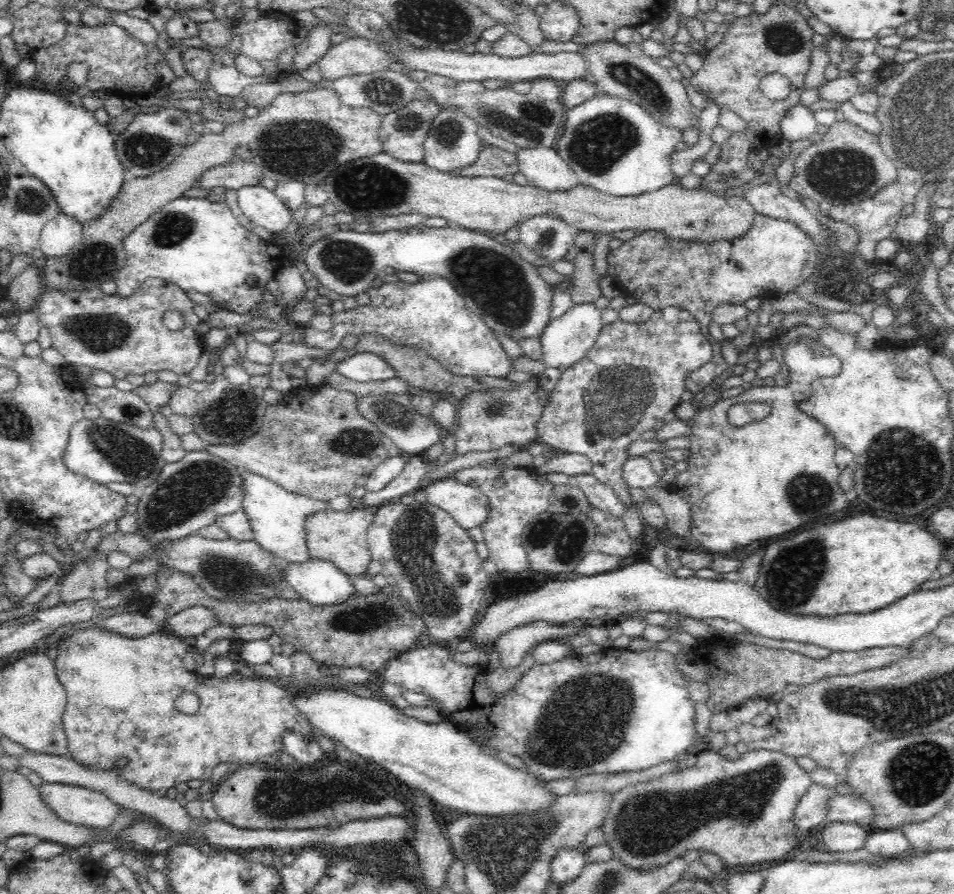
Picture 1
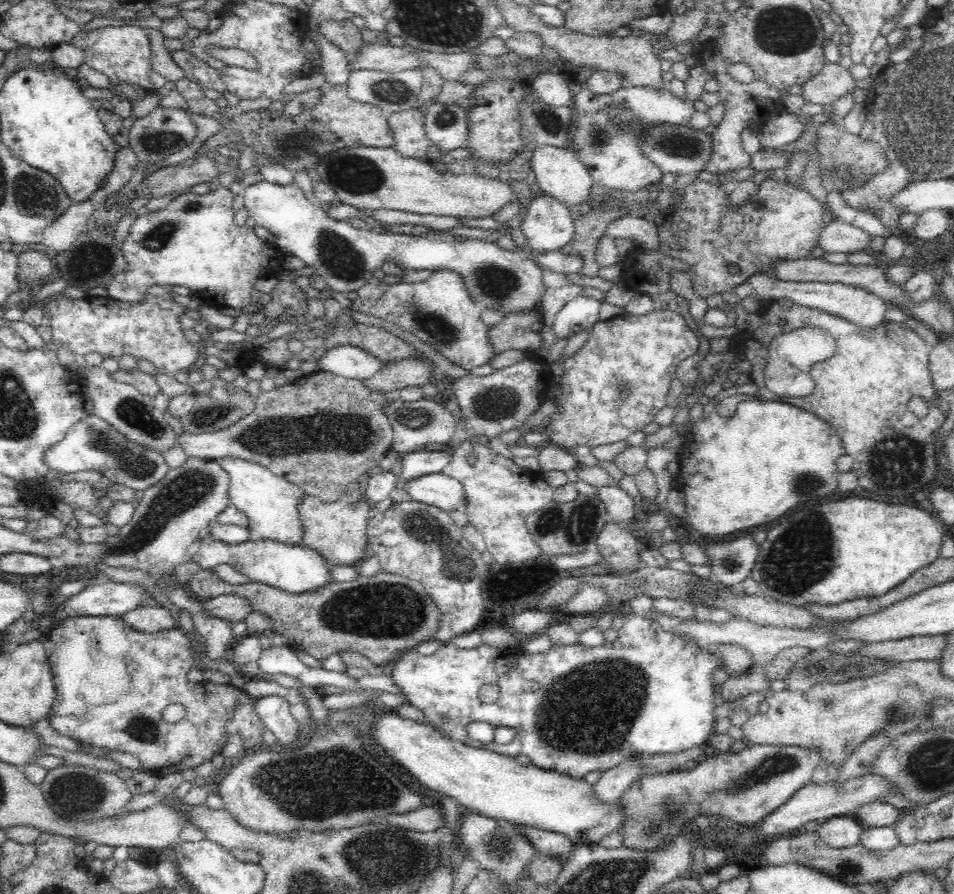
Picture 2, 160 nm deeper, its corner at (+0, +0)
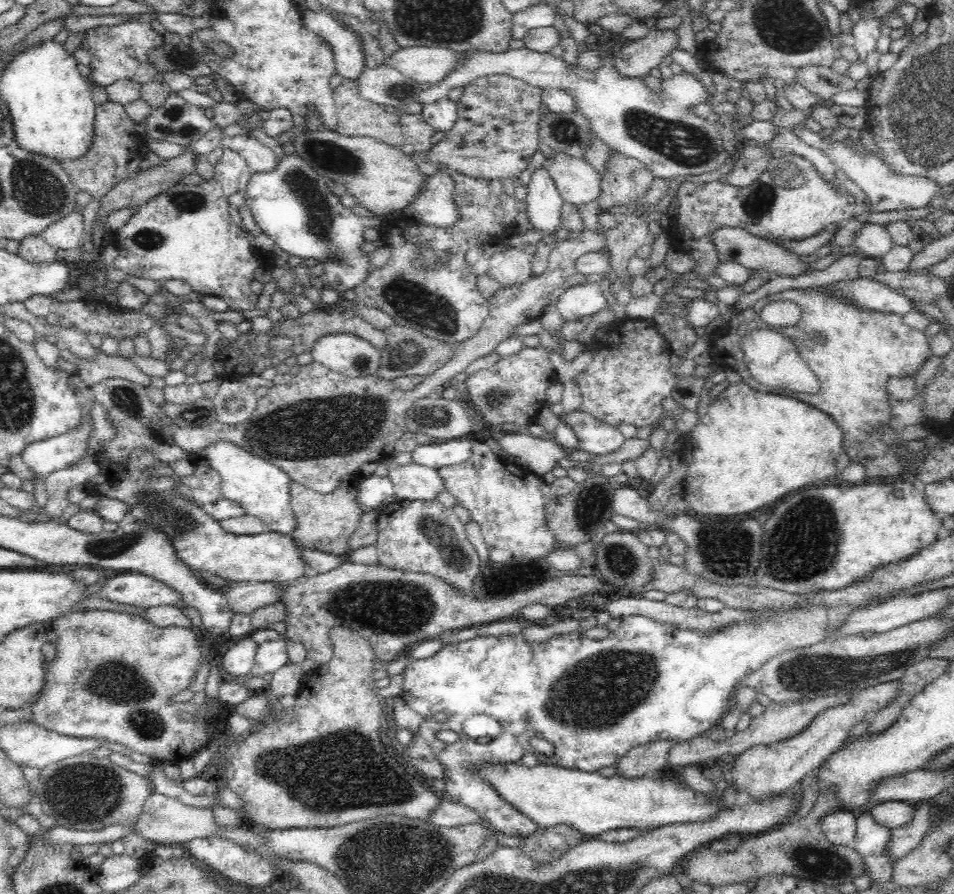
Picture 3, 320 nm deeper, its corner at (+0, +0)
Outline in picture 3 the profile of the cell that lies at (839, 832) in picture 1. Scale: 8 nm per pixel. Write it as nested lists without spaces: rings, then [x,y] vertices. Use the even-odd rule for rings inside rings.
[[[836,810],[822,818],[821,830],[830,844],[849,847],[856,837],[856,820],[856,811]]]

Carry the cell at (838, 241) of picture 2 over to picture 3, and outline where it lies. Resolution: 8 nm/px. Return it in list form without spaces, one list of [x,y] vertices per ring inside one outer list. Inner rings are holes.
[[[865,223],[854,240],[857,253],[880,260],[896,245],[886,227],[879,223]]]

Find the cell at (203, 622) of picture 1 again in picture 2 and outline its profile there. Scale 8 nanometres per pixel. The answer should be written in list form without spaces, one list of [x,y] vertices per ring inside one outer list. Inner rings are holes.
[[[220,594],[205,600],[203,606],[206,614],[230,623],[245,621],[252,611],[251,604],[237,594]]]

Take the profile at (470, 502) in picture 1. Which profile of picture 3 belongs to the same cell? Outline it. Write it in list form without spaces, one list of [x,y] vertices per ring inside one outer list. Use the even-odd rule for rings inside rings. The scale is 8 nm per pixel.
[[[395,453],[390,454],[388,458],[378,463],[388,467],[387,478],[393,483],[398,499],[432,500],[436,498],[436,494],[445,489],[436,469],[413,461],[402,465],[395,457]]]

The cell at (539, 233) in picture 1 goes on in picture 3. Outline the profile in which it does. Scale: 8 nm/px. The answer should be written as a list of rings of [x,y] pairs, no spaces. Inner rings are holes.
[[[547,165],[532,172],[527,186],[527,215],[533,228],[540,232],[556,232],[560,226],[563,198],[548,172]]]

